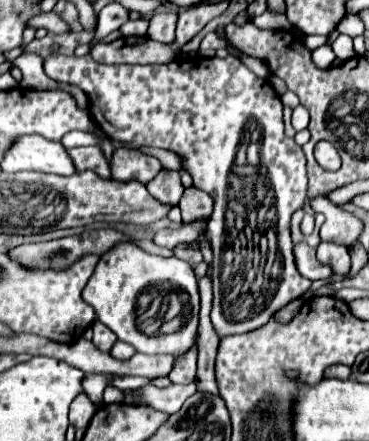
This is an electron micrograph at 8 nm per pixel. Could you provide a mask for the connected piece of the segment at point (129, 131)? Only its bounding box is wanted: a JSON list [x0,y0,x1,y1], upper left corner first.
[44,53,312,339]

